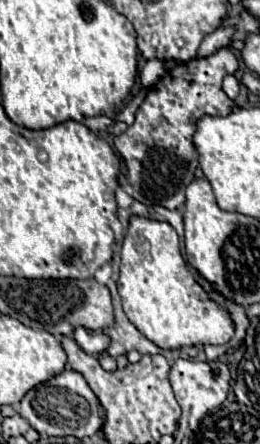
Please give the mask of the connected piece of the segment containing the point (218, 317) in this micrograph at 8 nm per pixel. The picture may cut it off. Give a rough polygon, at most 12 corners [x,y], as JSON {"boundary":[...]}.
{"boundary":[[133,215],[119,295],[157,347],[223,345],[229,311],[169,223]]}

